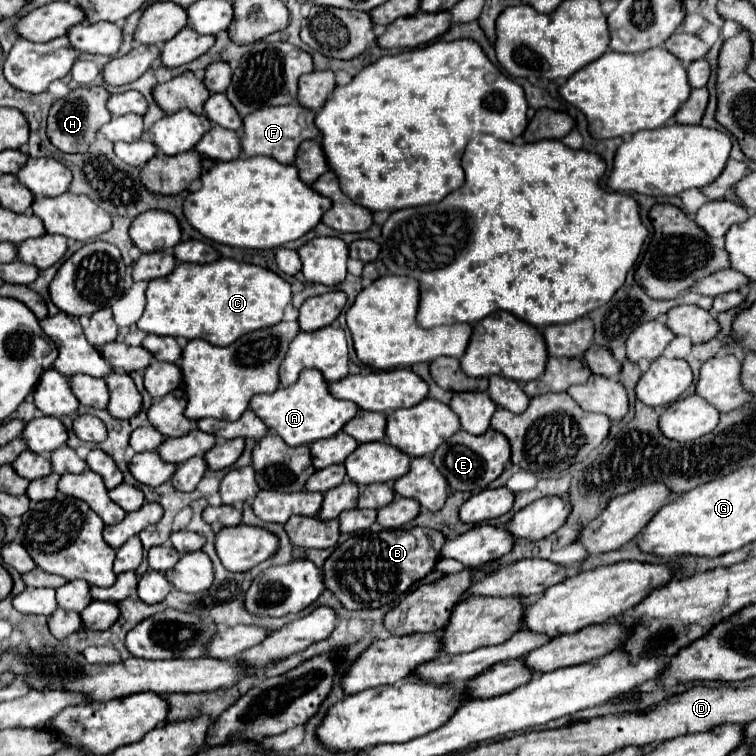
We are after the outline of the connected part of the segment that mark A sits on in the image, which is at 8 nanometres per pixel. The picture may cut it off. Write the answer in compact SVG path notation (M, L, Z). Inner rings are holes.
M304 370L300 372L300 378L296 384L288 388L278 388L272 394L256 394L250 400L250 410L270 428L276 430L276 434L288 444L288 446L302 446L312 444L322 438L336 436L342 426L358 412L358 408L348 400L338 400L330 396L326 390L328 384L316 370Z

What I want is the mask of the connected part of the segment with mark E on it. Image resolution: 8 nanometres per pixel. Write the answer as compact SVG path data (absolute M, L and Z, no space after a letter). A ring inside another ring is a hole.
M460 430L450 440L446 440L432 456L432 462L446 478L448 486L456 492L470 492L470 494L488 488L502 474L504 464L508 460L510 460L510 444L506 436L500 436L500 432L492 432L492 430L486 430L480 436L472 436Z

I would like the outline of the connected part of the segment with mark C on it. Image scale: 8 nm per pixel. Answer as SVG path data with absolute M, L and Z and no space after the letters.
M230 258L204 266L182 262L172 274L148 284L146 308L136 326L146 334L202 338L214 346L230 346L248 332L278 324L290 300L290 284L266 268Z

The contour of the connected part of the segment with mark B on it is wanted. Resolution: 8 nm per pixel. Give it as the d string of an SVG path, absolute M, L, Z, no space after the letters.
M432 528L356 532L324 562L324 584L346 610L382 608L398 602L398 596L434 570L444 542L446 538Z

